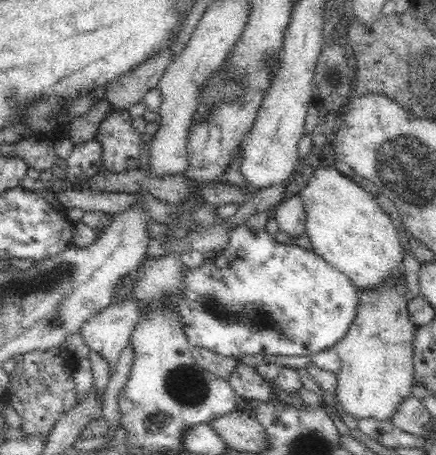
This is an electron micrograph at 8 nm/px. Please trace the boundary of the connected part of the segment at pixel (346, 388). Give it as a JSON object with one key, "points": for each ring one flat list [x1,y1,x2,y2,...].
{"points":[[403,275,399,283,387,283,387,287,379,287,375,291,360,291,360,305,354,323,334,345,342,361,336,373,336,403,353,419,391,421,399,405,412,395,412,343,417,326,407,318,404,279]]}

